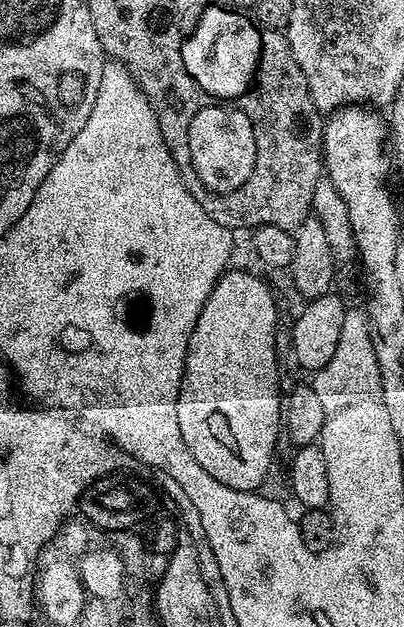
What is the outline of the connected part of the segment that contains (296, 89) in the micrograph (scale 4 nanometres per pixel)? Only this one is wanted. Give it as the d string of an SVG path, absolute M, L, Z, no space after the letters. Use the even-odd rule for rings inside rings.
M260 28L260 62L258 86L242 94L234 94L227 103L239 109L250 120L254 130L257 153L254 170L248 183L230 190L230 194L212 192L200 178L192 180L188 172L190 146L187 131L191 120L178 118L178 112L170 110L170 120L158 120L162 138L178 166L178 174L198 198L202 210L222 226L239 230L255 230L262 224L278 226L278 230L295 233L296 228L312 212L312 199L316 184L322 178L322 149L324 147L324 120L314 106L314 98L308 89L306 78L294 62L294 54L288 45L288 37L278 29ZM260 84L260 88L259 88Z

